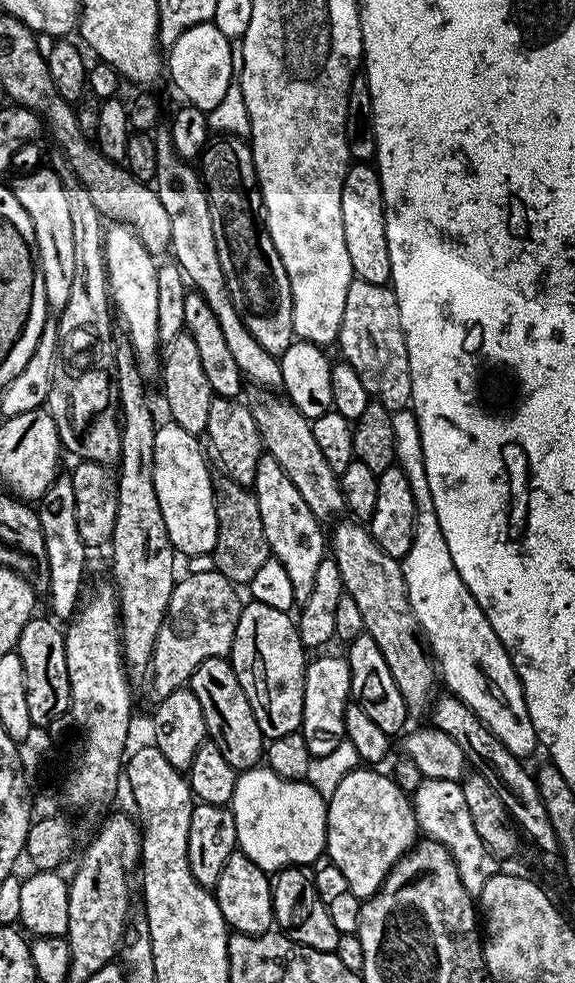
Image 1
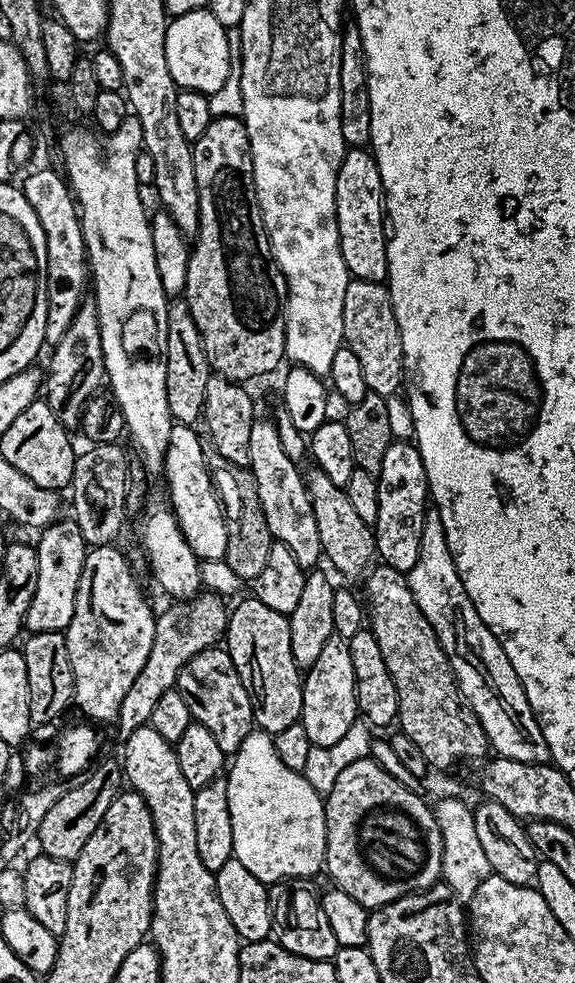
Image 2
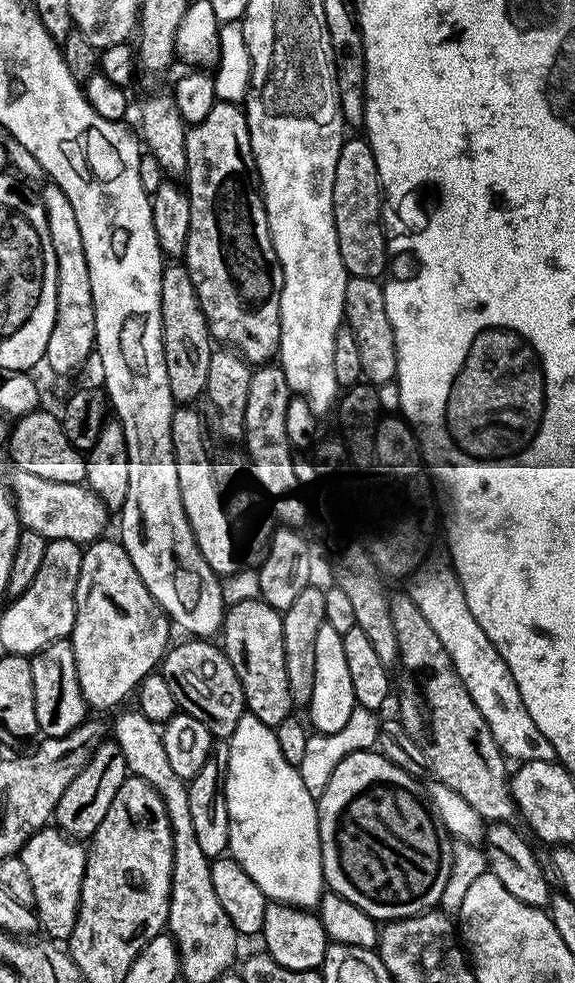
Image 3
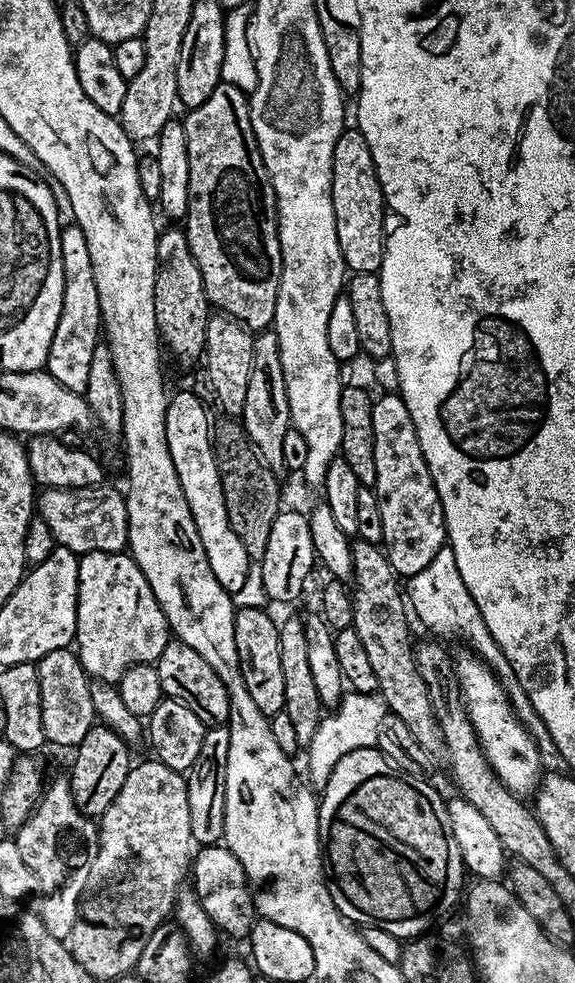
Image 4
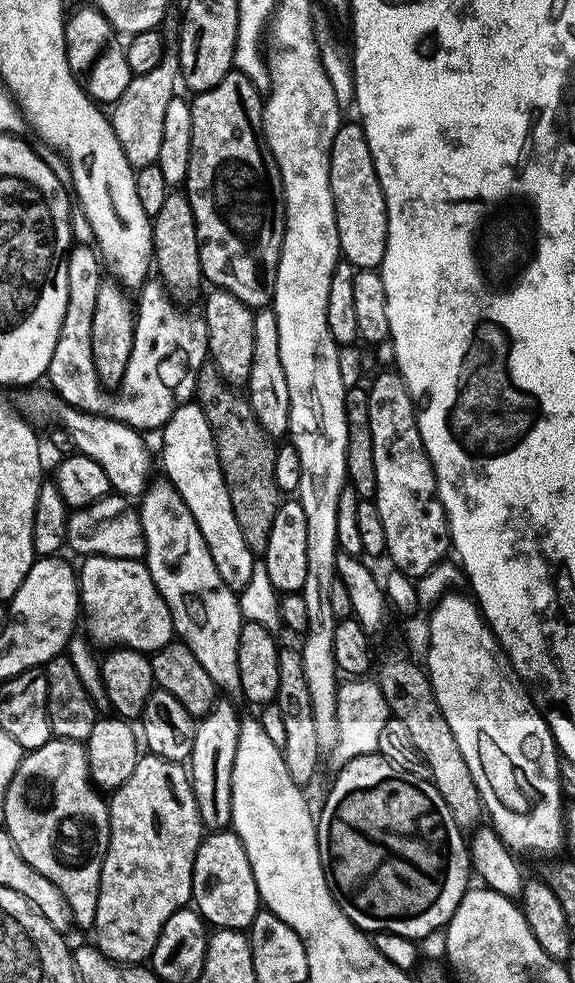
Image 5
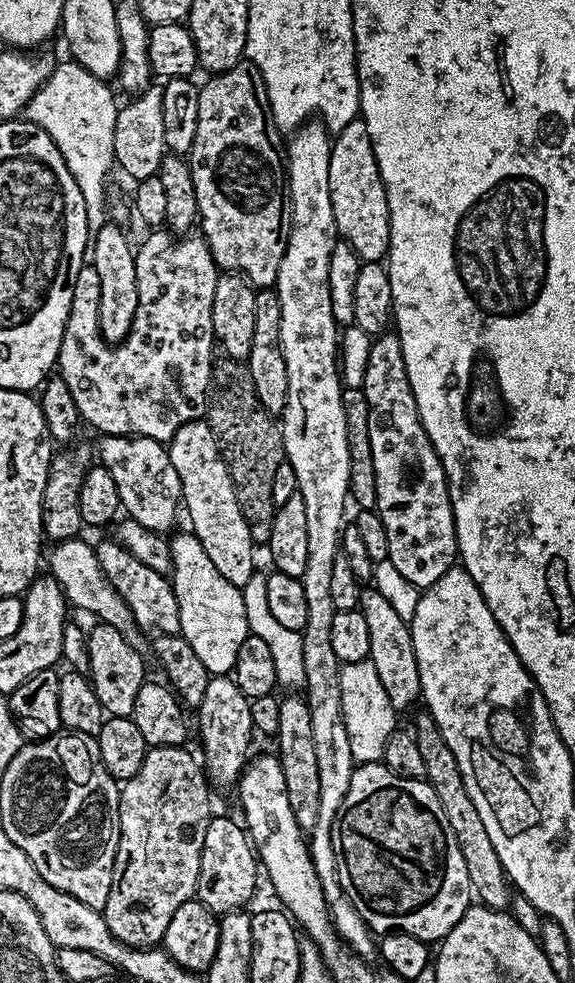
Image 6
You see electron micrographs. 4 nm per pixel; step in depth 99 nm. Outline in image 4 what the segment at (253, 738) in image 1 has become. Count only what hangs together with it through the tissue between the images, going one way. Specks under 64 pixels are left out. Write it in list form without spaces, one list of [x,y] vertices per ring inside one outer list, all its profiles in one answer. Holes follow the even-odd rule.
[[[175,638],[169,639],[166,650],[155,662],[156,673],[160,679],[160,691],[167,699],[182,702],[192,711],[198,722],[202,722],[208,728],[218,728],[227,725],[230,714],[230,698],[226,694],[226,686],[218,674],[214,674],[210,662],[198,654],[190,646]]]

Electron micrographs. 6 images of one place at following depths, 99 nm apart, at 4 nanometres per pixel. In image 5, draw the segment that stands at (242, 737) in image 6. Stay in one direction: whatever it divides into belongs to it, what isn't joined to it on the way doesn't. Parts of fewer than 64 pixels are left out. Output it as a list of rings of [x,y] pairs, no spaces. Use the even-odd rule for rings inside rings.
[[[217,699],[212,711],[199,717],[194,734],[194,750],[186,761],[186,767],[192,778],[194,798],[198,802],[200,821],[204,823],[208,832],[225,831],[232,823],[232,791],[230,782],[234,774],[234,754],[238,750],[238,730],[240,729],[241,713],[236,713],[236,708],[231,704],[231,699]]]

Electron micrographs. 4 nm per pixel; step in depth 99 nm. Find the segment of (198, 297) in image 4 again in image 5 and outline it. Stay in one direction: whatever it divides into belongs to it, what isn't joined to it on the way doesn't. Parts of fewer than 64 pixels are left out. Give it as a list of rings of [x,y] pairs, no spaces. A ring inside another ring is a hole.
[[[172,190],[169,191],[166,202],[158,210],[158,214],[151,217],[152,221],[152,259],[154,261],[154,272],[160,283],[167,288],[168,295],[181,305],[188,306],[196,295],[199,297],[200,284],[204,280],[204,271],[200,261],[200,243],[198,242],[198,230],[194,222],[194,209],[190,206],[190,198],[187,191]]]

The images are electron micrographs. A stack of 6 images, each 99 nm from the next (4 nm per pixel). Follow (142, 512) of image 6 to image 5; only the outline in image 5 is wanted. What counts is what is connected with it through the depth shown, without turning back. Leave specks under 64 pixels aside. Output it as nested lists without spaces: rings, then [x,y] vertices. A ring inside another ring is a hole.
[[[28,386],[21,391],[24,393],[14,401],[20,415],[36,426],[58,422],[59,427],[72,435],[72,448],[79,455],[94,458],[94,462],[98,462],[98,466],[106,470],[106,478],[110,478],[113,493],[129,498],[143,496],[154,476],[154,456],[153,453],[152,456],[148,453],[148,448],[140,437],[143,435],[137,429],[117,420],[110,420],[107,416],[96,416],[92,412],[80,412],[77,408],[71,408],[55,392],[47,387],[40,387]]]

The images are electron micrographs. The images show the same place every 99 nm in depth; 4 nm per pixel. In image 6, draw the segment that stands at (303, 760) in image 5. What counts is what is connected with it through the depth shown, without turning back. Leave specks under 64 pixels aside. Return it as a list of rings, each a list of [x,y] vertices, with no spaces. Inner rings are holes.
[[[303,695],[284,696],[280,702],[278,710],[278,734],[274,738],[276,744],[275,751],[280,758],[282,766],[282,778],[286,778],[286,798],[290,798],[290,810],[294,810],[294,818],[302,830],[311,830],[314,822],[318,822],[318,801],[319,787],[318,782],[318,762],[314,747],[314,734],[310,723],[310,706]]]

